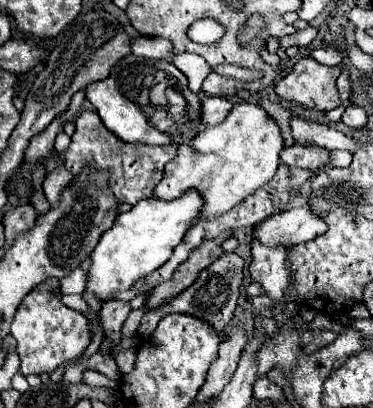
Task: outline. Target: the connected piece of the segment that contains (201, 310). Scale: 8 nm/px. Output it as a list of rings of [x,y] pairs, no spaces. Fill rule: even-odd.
[[[228,252],[228,254],[220,256],[220,260],[216,260],[206,270],[202,270],[200,276],[196,278],[196,282],[190,288],[186,288],[180,296],[176,296],[174,300],[170,300],[166,306],[158,308],[156,312],[146,312],[138,332],[142,336],[150,336],[150,332],[154,330],[154,324],[158,324],[158,320],[164,314],[178,312],[178,314],[188,314],[188,316],[196,316],[196,318],[206,320],[222,336],[224,328],[230,324],[230,320],[234,316],[234,308],[236,308],[236,302],[238,302],[238,290],[240,290],[240,284],[242,284],[242,266],[244,266],[244,260],[240,256],[236,256],[234,252]]]

